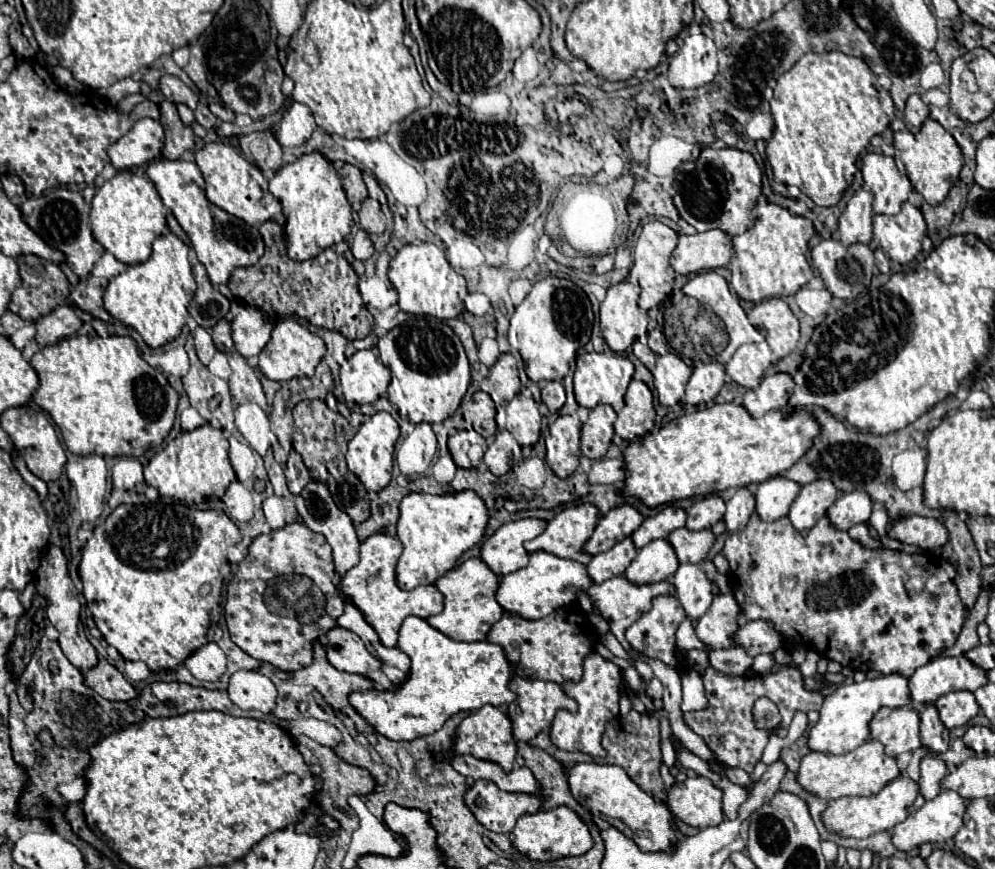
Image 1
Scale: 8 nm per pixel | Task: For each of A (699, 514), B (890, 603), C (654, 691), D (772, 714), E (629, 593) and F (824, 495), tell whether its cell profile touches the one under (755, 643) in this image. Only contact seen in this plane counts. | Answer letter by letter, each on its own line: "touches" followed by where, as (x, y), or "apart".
A: apart
B: touches (774, 628)
C: apart
D: apart
E: apart
F: apart

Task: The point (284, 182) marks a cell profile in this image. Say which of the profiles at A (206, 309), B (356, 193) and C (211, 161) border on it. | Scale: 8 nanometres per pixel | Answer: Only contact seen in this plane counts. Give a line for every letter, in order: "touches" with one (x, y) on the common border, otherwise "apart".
A: apart
B: touches (344, 190)
C: touches (275, 197)

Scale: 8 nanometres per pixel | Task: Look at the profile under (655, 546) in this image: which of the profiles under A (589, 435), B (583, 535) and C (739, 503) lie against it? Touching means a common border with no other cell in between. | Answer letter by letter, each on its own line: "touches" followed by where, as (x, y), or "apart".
A: apart
B: apart
C: apart

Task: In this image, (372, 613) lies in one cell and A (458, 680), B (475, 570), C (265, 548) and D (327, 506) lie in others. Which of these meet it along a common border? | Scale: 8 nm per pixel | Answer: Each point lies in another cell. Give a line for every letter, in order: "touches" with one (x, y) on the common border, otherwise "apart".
A: touches (402, 623)
B: touches (443, 601)
C: touches (340, 587)
D: touches (355, 564)

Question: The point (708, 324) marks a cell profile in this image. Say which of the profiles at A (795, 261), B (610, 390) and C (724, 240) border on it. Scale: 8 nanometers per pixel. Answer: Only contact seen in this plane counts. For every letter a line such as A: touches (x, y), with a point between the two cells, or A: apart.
A: touches (733, 291)
B: apart
C: touches (705, 270)

